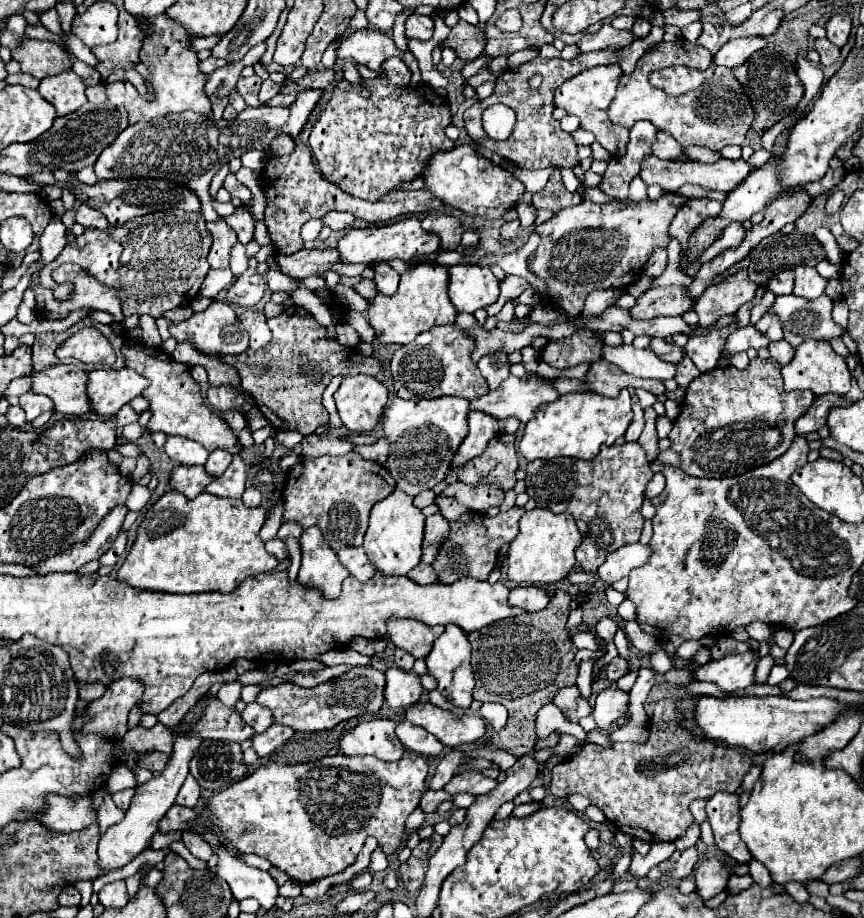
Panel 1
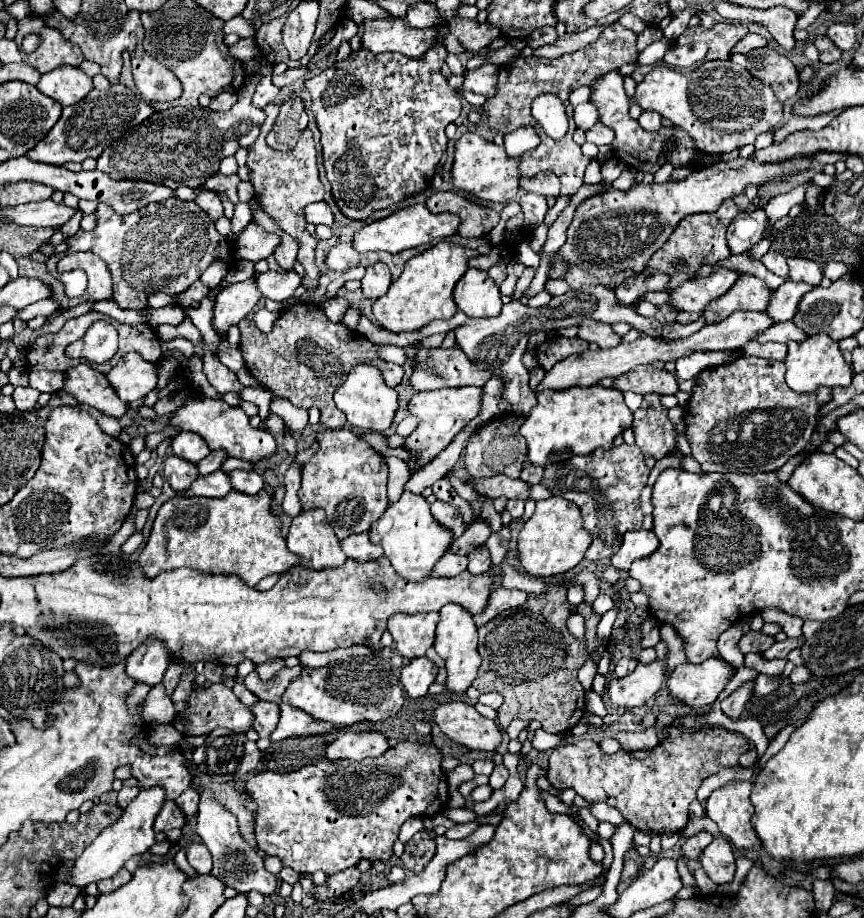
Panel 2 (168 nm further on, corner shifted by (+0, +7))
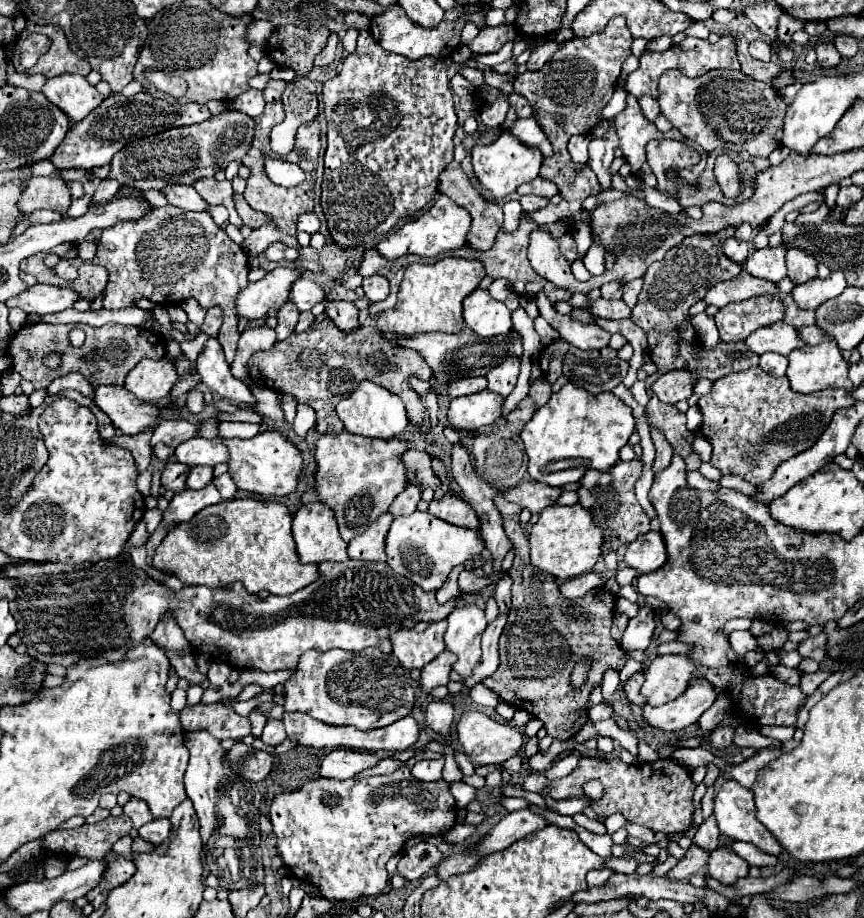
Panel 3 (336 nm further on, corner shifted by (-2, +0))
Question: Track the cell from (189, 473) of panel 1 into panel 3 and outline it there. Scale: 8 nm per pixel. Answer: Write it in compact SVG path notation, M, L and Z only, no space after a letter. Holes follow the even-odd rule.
M169 461L163 469L163 475L161 475L161 485L165 489L171 489L171 491L185 491L187 485L187 475L189 475L189 467L179 463L179 461Z

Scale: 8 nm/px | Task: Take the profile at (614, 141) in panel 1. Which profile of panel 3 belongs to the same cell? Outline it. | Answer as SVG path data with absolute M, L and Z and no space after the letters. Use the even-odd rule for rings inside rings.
M631 95L627 97L627 109L615 117L615 127L617 127L617 133L621 137L619 147L623 149L627 163L633 167L633 175L643 179L651 187L655 187L657 181L655 181L655 175L651 173L651 167L649 167L647 157L645 157L645 145L649 141L653 141L653 139L677 139L677 141L683 141L691 147L695 145L693 141L683 137L677 129L671 129L667 133L659 133L655 123L651 123L643 117L637 99Z

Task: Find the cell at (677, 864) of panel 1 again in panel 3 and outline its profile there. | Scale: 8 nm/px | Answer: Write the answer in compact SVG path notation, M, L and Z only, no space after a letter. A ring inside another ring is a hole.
M711 815L699 825L699 829L697 829L695 837L693 837L693 843L711 851L711 849L717 847L717 841L719 841L719 827L717 827L715 817Z

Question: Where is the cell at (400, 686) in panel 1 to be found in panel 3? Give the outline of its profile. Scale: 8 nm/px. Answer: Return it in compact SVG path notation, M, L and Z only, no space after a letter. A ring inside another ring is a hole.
M443 651L435 661L431 661L429 665L425 665L421 669L421 689L423 691L429 691L437 685L447 685L449 683L449 673L451 673L451 667L453 663L457 661L457 657L449 651Z

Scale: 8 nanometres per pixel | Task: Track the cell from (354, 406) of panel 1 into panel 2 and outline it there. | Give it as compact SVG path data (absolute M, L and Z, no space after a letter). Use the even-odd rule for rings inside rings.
M359 364L355 366L345 384L339 386L339 390L335 392L335 404L341 412L345 412L347 422L351 426L363 428L363 430L371 430L371 432L383 432L391 426L391 420L395 416L397 410L397 392L393 388L389 388L381 376L381 372L375 366L369 364Z

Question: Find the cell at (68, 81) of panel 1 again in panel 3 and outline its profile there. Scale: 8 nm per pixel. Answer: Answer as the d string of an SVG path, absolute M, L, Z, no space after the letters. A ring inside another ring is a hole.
M71 73L47 79L47 83L43 85L43 93L55 107L59 107L71 119L71 123L79 123L105 99L93 85L89 85L83 75Z

